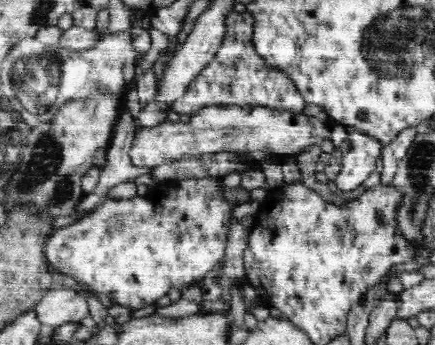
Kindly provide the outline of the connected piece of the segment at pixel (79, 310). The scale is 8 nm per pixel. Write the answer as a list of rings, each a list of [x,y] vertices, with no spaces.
[[[66,287],[48,291],[42,297],[42,300],[38,301],[38,304],[33,310],[35,318],[38,319],[41,326],[46,329],[51,325],[59,327],[62,326],[62,324],[66,324],[66,322],[82,321],[89,315],[86,297],[80,295],[75,290]]]

